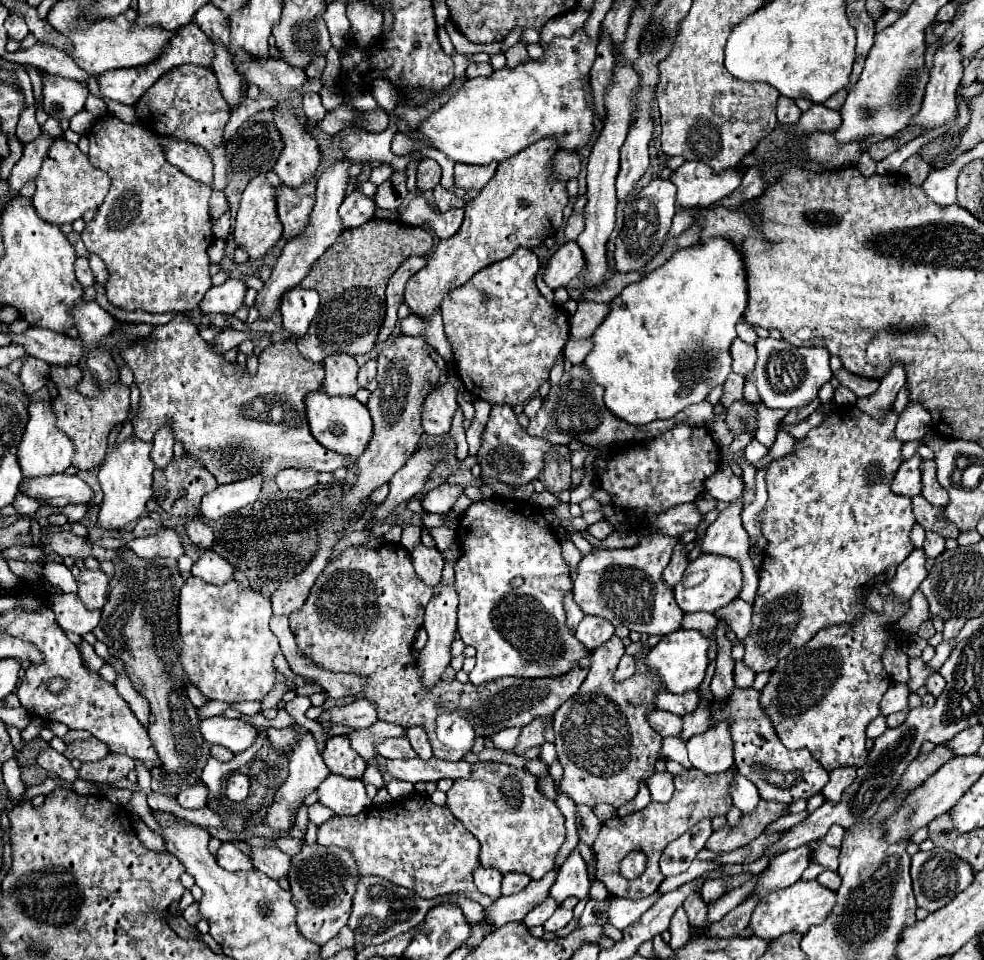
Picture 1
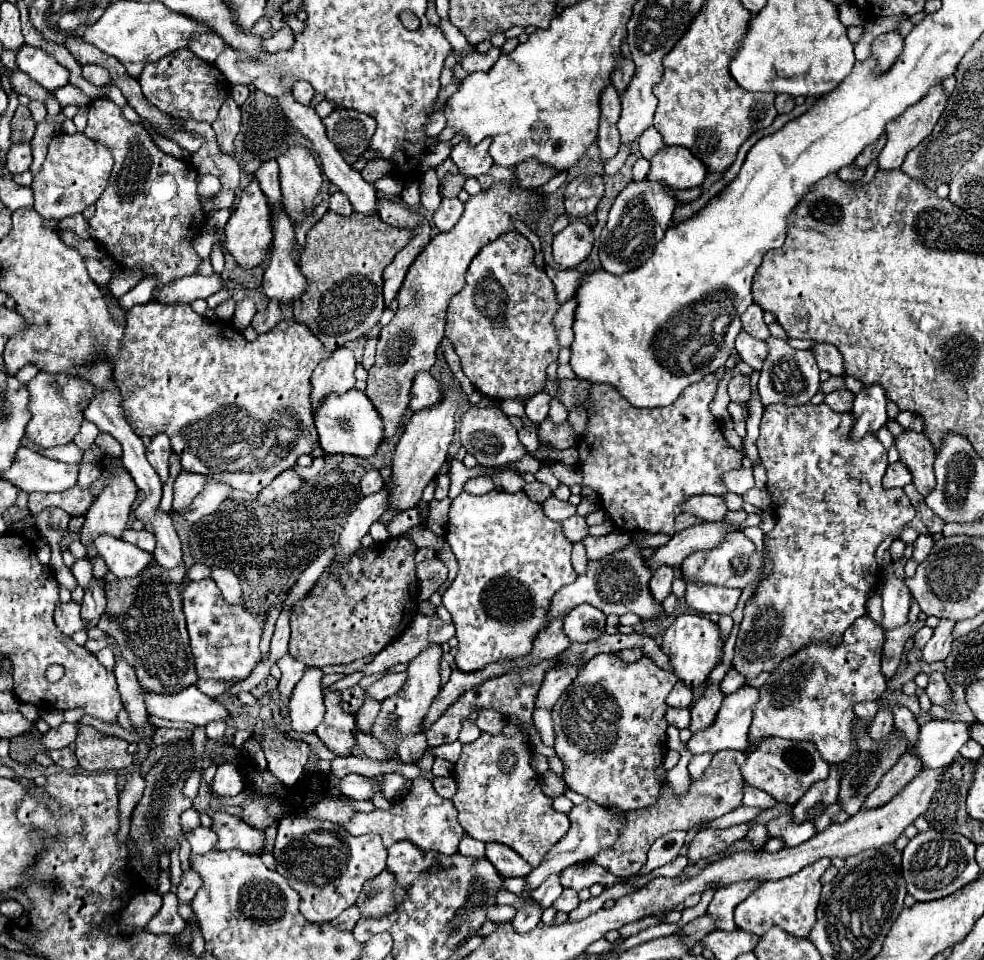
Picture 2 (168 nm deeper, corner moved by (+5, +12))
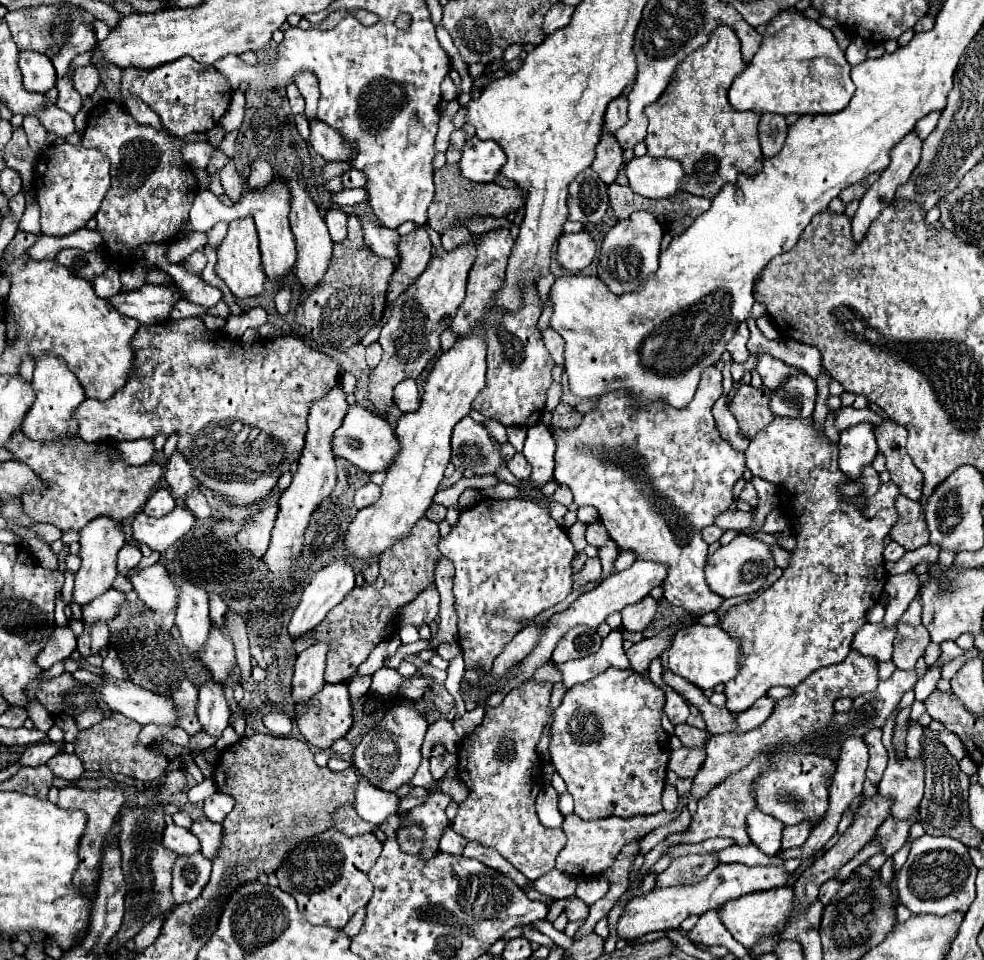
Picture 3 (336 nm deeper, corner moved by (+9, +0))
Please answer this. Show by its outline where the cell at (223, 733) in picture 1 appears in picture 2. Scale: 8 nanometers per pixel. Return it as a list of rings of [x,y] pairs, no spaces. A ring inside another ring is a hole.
[[[188,686],[180,694],[162,696],[144,692],[146,710],[158,718],[166,720],[180,720],[194,726],[206,726],[214,720],[226,722],[230,712],[214,698],[202,694],[196,686]]]

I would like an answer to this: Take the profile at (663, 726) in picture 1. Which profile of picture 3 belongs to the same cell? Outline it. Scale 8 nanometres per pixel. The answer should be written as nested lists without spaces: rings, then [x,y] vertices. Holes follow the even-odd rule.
[[[688,724],[676,726],[676,732],[674,732],[674,734],[680,738],[682,746],[686,746],[686,748],[704,746],[704,742],[706,742],[706,738],[708,738],[708,732],[706,732],[706,730],[698,730],[698,728],[692,728],[692,726],[688,726]]]

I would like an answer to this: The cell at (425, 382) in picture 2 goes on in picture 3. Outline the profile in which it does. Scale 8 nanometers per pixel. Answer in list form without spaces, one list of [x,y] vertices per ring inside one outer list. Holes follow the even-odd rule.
[[[414,380],[400,382],[400,384],[394,388],[394,402],[398,404],[398,408],[400,408],[402,412],[414,412],[414,410],[418,410],[418,406],[420,406],[420,396],[418,396],[416,382],[414,382]]]

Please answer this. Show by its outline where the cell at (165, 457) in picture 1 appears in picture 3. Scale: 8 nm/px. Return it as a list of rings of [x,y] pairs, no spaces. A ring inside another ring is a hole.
[[[158,488],[158,490],[152,494],[152,498],[146,502],[144,512],[150,514],[150,516],[154,516],[154,518],[160,518],[160,516],[170,514],[170,510],[174,510],[174,506],[176,506],[176,502],[174,502],[174,498],[170,496],[170,492],[168,492],[166,488]]]

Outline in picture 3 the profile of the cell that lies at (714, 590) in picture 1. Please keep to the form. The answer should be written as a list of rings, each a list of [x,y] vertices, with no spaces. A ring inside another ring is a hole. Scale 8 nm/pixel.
[[[738,534],[728,546],[718,548],[706,564],[706,582],[712,592],[720,594],[722,598],[732,598],[732,596],[742,596],[742,594],[752,594],[760,590],[768,578],[768,574],[776,568],[776,562],[772,558],[770,546],[764,544],[762,540],[746,534]]]

